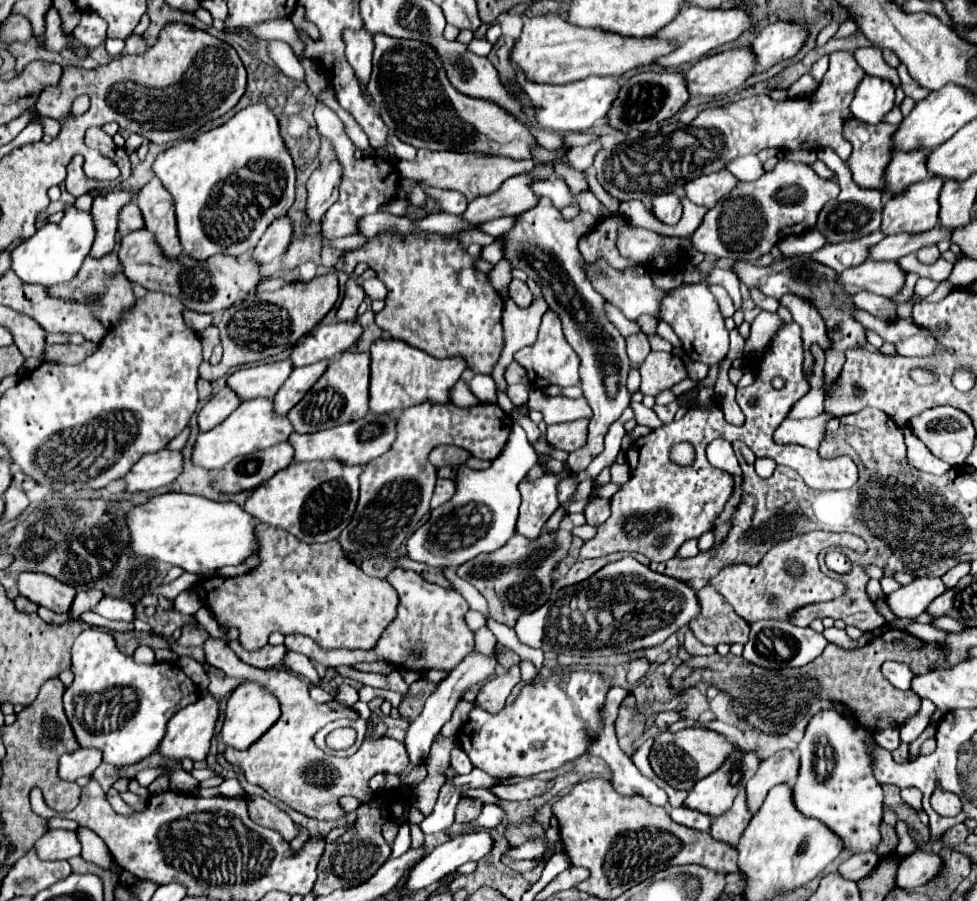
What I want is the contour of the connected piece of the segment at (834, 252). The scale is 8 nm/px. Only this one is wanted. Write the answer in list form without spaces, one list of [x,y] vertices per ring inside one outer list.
[[[872,232],[866,238],[858,238],[852,242],[840,242],[840,244],[826,244],[824,248],[816,250],[814,254],[806,254],[806,258],[822,262],[824,266],[830,266],[836,272],[842,272],[850,266],[858,266],[866,260],[868,256],[868,248],[872,248],[874,244],[878,244],[878,240],[886,238],[886,234]]]

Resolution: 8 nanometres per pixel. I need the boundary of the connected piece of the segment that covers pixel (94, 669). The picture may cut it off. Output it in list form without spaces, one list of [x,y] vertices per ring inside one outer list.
[[[84,630],[72,646],[72,668],[74,682],[64,692],[64,710],[74,728],[74,734],[84,748],[100,748],[104,752],[104,762],[118,768],[134,764],[150,756],[162,742],[166,734],[168,720],[194,700],[198,700],[196,684],[172,662],[138,664],[132,656],[118,652],[114,638],[100,630]]]

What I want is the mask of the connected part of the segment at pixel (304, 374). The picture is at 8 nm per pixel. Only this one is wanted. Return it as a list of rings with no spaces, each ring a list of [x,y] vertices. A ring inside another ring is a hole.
[[[328,360],[296,368],[290,374],[290,378],[282,384],[282,388],[276,392],[276,396],[274,396],[274,408],[278,408],[278,412],[282,412],[282,414],[288,414],[288,410],[294,408],[304,398],[304,394],[326,372],[326,368],[328,368]]]

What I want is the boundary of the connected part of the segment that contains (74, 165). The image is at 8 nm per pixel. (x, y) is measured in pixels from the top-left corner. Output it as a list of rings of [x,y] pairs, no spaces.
[[[72,158],[70,164],[68,164],[68,176],[66,176],[66,190],[78,198],[82,194],[88,192],[88,184],[94,186],[94,184],[102,184],[102,182],[94,182],[90,178],[86,178],[84,170],[82,170],[82,164],[84,164],[84,158]]]

